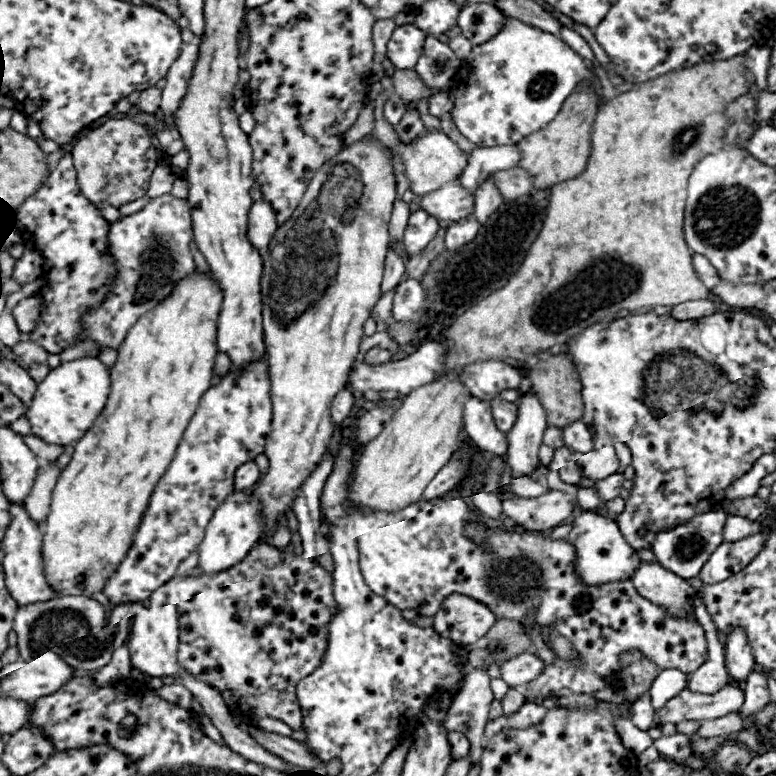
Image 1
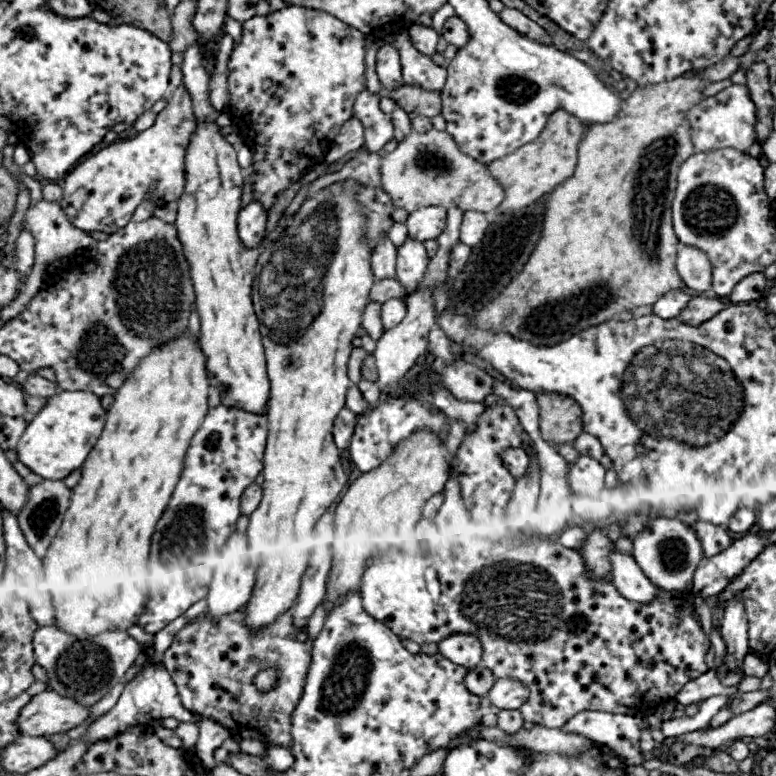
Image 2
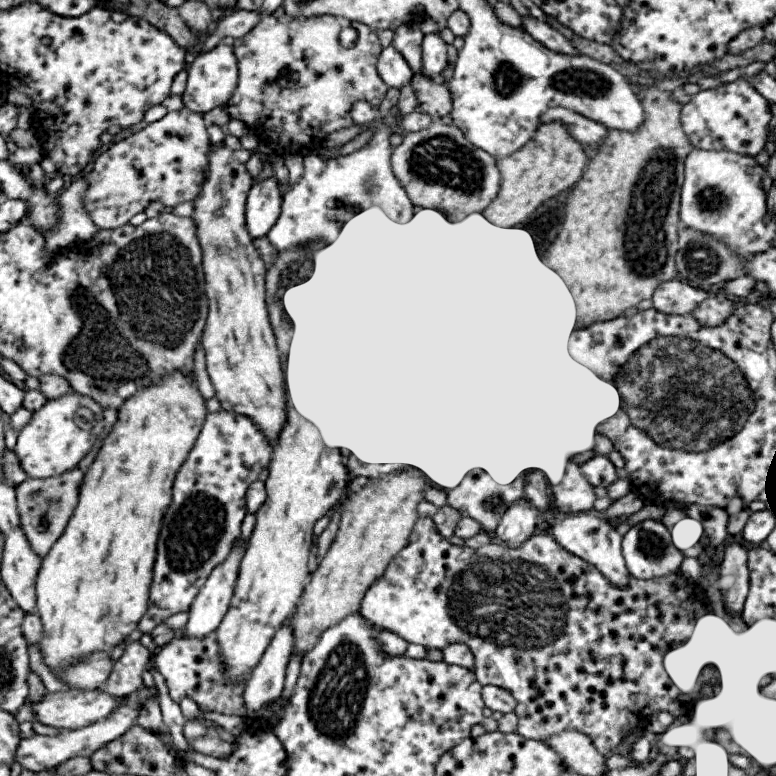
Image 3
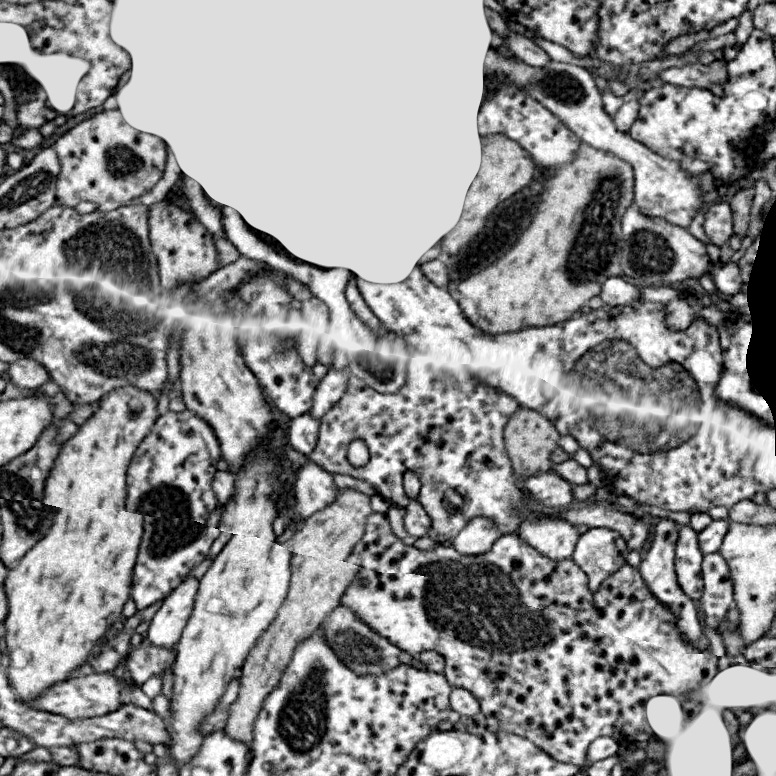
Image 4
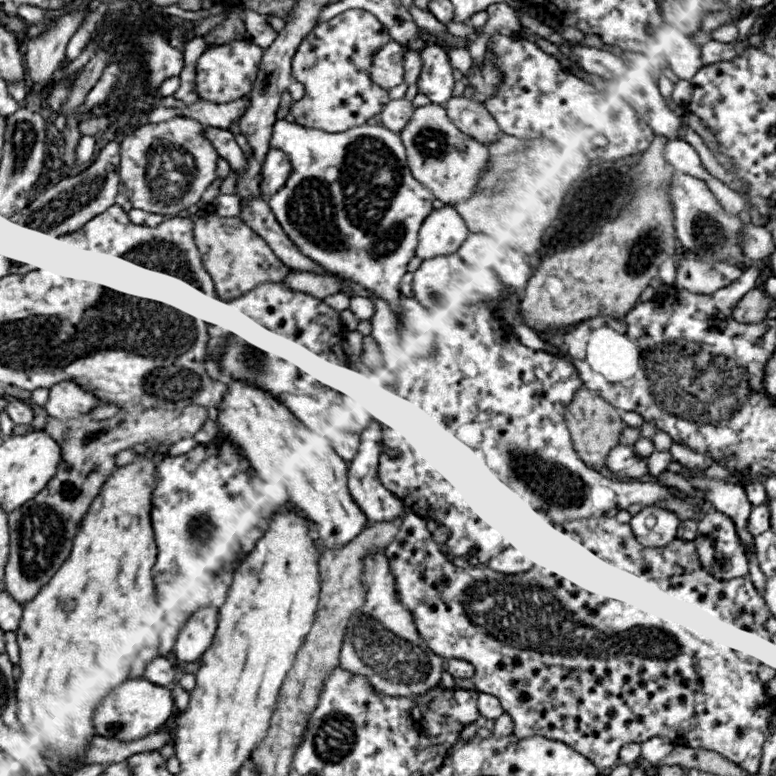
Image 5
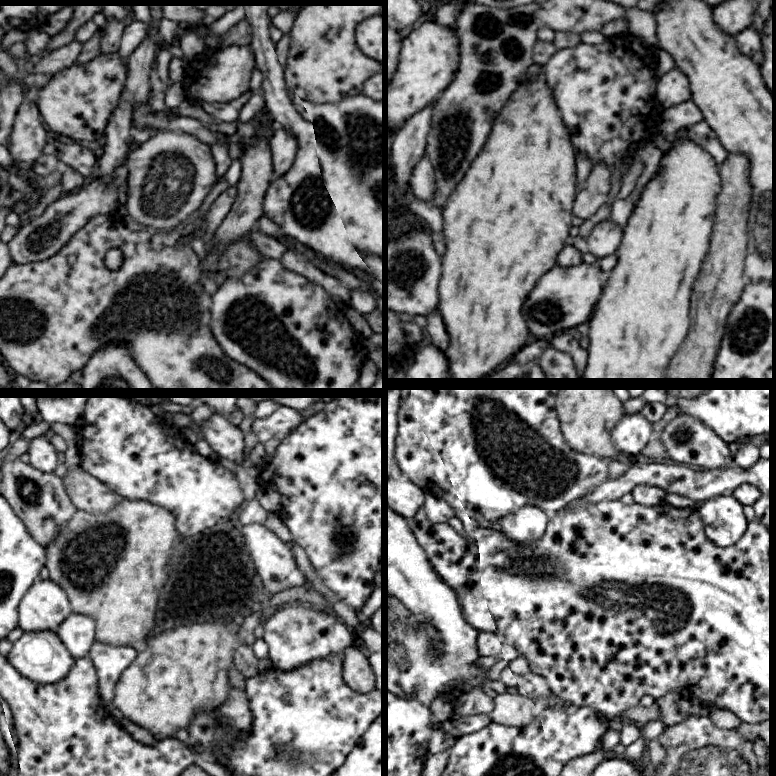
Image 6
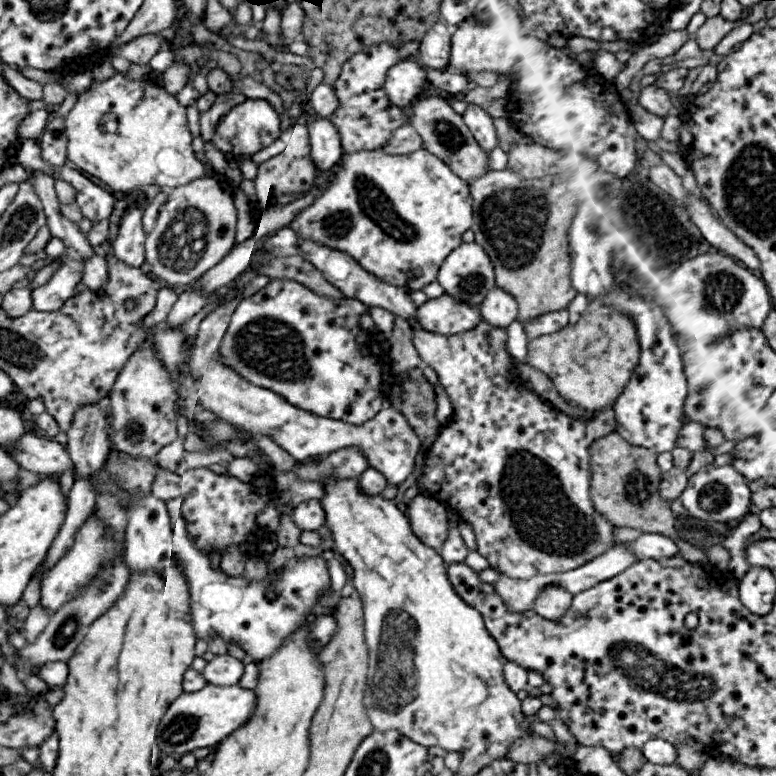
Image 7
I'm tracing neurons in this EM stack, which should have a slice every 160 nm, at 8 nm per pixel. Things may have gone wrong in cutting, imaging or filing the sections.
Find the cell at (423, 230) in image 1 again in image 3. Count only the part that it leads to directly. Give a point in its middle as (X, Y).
(698, 412)

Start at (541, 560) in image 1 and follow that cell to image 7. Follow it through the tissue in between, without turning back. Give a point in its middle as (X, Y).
(622, 669)

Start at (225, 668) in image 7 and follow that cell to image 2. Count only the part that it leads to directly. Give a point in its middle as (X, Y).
(232, 590)

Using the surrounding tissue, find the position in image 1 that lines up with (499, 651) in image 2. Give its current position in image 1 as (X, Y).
(504, 630)

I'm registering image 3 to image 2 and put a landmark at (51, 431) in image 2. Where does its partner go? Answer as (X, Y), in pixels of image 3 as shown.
(57, 430)

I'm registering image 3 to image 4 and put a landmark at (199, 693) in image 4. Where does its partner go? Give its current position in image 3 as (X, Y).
(229, 697)

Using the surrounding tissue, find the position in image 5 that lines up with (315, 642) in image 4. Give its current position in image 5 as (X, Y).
(345, 645)

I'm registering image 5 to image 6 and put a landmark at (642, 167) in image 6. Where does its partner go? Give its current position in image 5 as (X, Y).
(237, 572)

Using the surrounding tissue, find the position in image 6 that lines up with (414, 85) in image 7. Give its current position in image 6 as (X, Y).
(371, 37)

